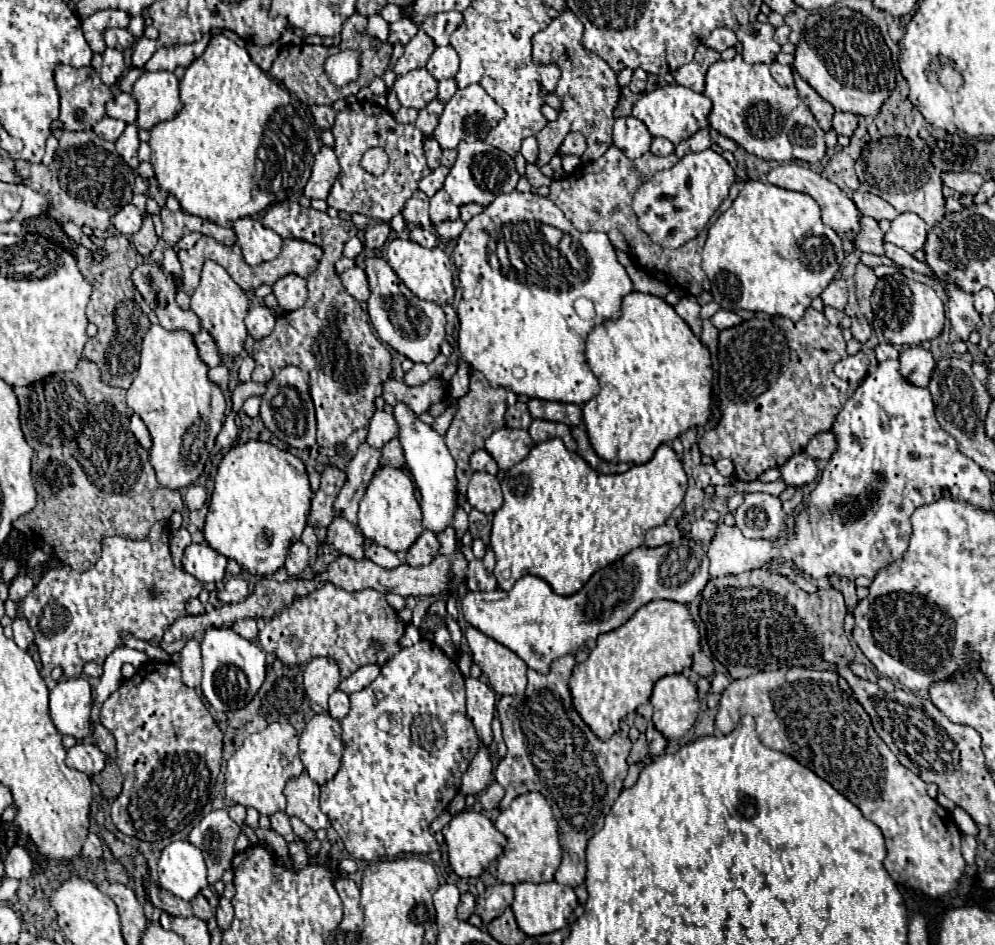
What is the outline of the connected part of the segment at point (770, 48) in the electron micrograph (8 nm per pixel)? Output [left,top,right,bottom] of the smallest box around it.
[736,24,780,64]

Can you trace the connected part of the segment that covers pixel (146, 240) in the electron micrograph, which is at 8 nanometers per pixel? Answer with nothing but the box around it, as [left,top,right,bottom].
[132,216,158,256]

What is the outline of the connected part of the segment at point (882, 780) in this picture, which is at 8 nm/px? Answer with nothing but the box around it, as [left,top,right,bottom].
[716,666,966,896]

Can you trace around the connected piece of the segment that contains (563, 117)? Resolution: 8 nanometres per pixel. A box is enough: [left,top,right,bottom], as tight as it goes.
[532,10,620,168]

